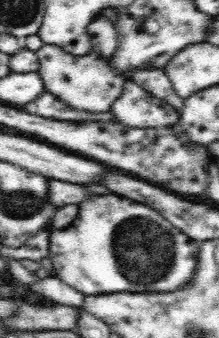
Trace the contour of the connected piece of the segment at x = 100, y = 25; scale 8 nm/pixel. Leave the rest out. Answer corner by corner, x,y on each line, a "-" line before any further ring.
108,18
92,21
87,27
92,40
92,51
84,55
75,56
60,46
44,44
36,50
40,62
40,76
44,80
46,92
53,93
68,103
71,108
82,111
111,111
111,105
121,96
126,76
116,72
110,64
110,57
118,49
118,38
114,26

